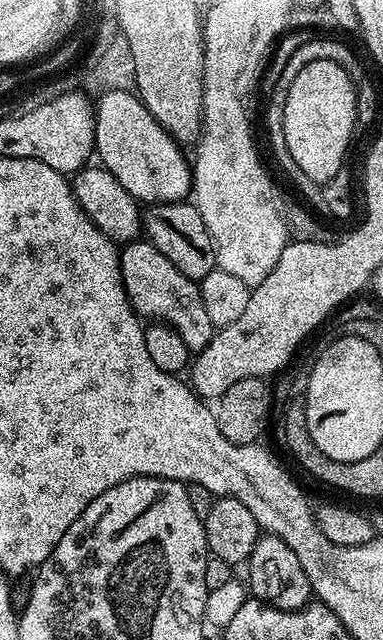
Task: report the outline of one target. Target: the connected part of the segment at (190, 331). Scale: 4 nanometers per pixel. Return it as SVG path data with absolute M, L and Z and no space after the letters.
M145 239L129 242L121 250L120 260L124 291L128 295L130 306L134 308L134 312L138 314L139 318L151 317L149 319L151 322L169 325L171 329L182 336L184 343L190 348L191 354L197 355L201 349L208 347L208 343L214 338L216 326L212 323L212 319L208 319L208 310L204 307L199 282L185 277L174 264L168 259L164 259L164 255L160 255L160 251L156 251L156 247Z

